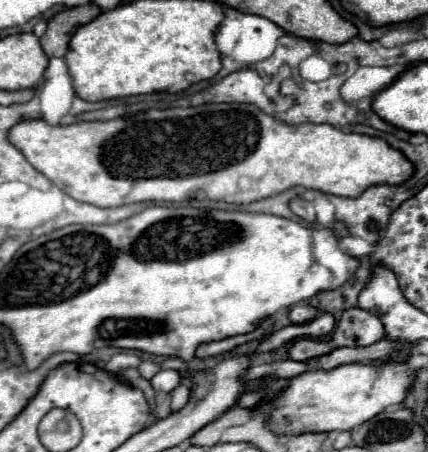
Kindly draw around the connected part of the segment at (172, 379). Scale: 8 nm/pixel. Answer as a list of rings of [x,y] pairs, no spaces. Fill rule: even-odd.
[[[160,370],[158,374],[154,374],[150,378],[150,384],[154,390],[162,390],[162,392],[172,392],[178,384],[180,384],[180,374],[176,370]]]

